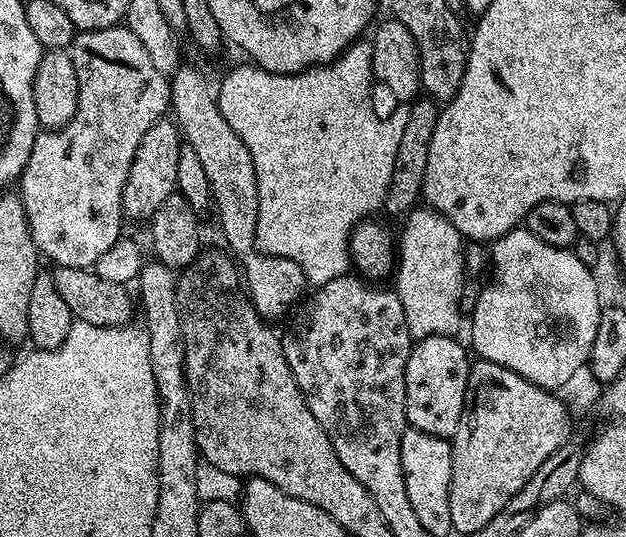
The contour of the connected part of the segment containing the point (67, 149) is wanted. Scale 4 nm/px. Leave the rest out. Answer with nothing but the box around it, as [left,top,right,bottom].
[20,24,171,270]

